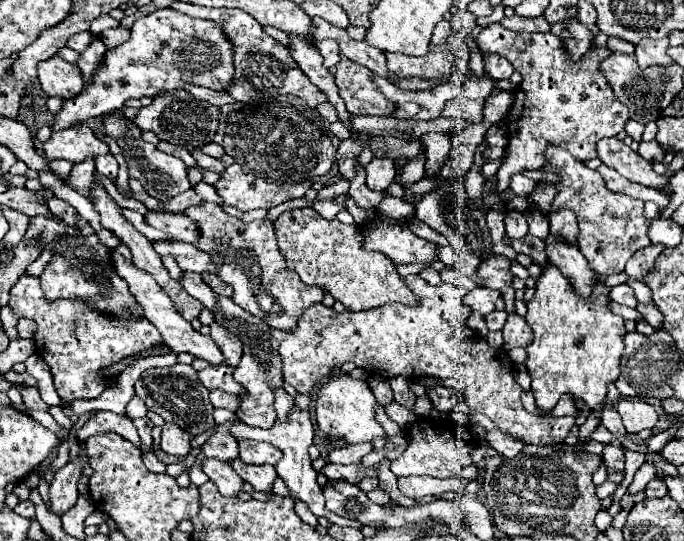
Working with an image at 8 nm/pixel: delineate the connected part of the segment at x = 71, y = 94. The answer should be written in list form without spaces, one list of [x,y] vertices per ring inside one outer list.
[[[59,56],[39,64],[39,82],[47,96],[59,96],[63,100],[75,98],[85,86],[79,68]]]

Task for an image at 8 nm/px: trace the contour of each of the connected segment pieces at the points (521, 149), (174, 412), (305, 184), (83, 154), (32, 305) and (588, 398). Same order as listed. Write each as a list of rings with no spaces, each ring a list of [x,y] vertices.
[[[491,24],[481,30],[477,38],[481,52],[495,52],[505,56],[513,68],[523,76],[523,82],[515,90],[515,102],[509,110],[509,154],[501,168],[497,170],[499,188],[497,196],[509,188],[511,176],[523,170],[537,170],[545,164],[543,148],[555,144],[567,150],[577,160],[585,162],[597,156],[595,146],[601,138],[617,136],[629,118],[629,110],[615,96],[607,80],[599,74],[599,60],[607,56],[609,50],[591,50],[585,60],[569,62],[561,40],[547,34],[523,34],[511,32],[501,24]]]
[[[177,362],[169,368],[145,370],[135,382],[135,396],[141,398],[151,412],[159,414],[165,422],[181,426],[191,436],[197,436],[215,426],[213,406],[209,402],[209,390],[203,388],[203,384],[199,384],[199,378],[193,366]]]
[[[235,162],[225,168],[223,176],[215,184],[215,190],[225,206],[235,206],[239,210],[253,210],[253,208],[273,208],[281,202],[303,198],[311,186],[313,186],[311,180],[303,180],[297,184],[267,182],[255,178],[253,174],[245,174],[241,166]]]
[[[85,124],[75,128],[65,128],[63,132],[53,132],[51,140],[43,146],[47,160],[69,160],[79,164],[85,158],[97,158],[109,154],[109,146],[95,138],[93,130]]]
[[[23,274],[17,280],[11,288],[9,306],[17,318],[29,318],[37,324],[37,332],[33,336],[35,350],[49,364],[55,390],[63,398],[63,406],[69,406],[75,398],[97,398],[105,390],[105,376],[99,374],[101,368],[161,342],[159,330],[149,324],[149,320],[117,320],[91,310],[83,300],[61,298],[47,302],[37,276]]]
[[[547,262],[525,316],[535,336],[525,348],[525,366],[531,374],[531,392],[541,414],[549,414],[565,392],[581,398],[591,410],[603,408],[607,386],[619,378],[619,360],[625,350],[623,318],[613,314],[605,302],[605,296],[579,300],[579,296],[571,292],[567,278]]]

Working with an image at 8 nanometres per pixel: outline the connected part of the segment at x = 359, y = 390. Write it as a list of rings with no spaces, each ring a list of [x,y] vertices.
[[[349,376],[343,378],[331,378],[317,396],[315,406],[315,420],[319,424],[319,430],[327,438],[343,438],[345,446],[353,446],[359,442],[373,442],[375,438],[387,438],[387,432],[375,418],[375,406],[377,400],[373,392],[369,390],[367,382],[353,380]]]

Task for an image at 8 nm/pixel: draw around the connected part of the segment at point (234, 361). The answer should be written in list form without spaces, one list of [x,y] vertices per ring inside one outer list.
[[[213,322],[211,324],[211,338],[215,340],[215,344],[219,346],[219,350],[225,356],[225,364],[227,366],[237,366],[243,354],[243,344],[237,336],[233,336],[225,326]]]

